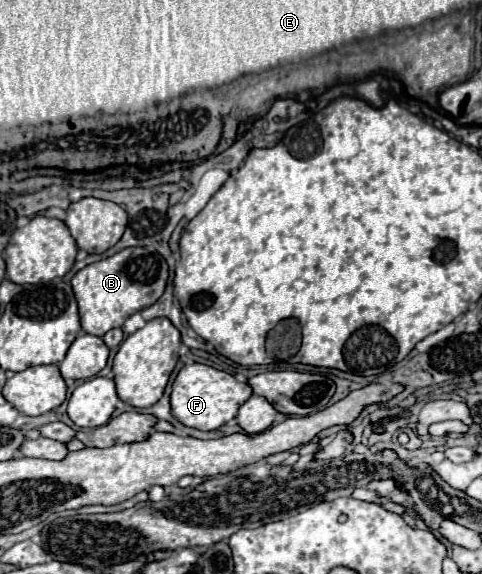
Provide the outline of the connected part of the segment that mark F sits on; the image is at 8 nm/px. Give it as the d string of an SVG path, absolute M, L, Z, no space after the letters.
M192 363L184 365L174 383L172 383L172 393L170 393L170 405L172 405L172 415L186 427L202 429L202 431L212 431L218 429L220 425L228 423L230 419L236 417L240 405L252 395L252 387L248 383L236 381L230 373L218 371L210 365L202 363Z

